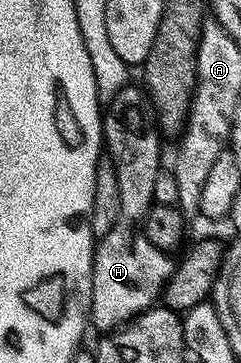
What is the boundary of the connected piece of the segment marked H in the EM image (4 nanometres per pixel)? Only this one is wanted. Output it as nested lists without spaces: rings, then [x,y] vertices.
[[[129,84],[117,92],[102,111],[105,154],[117,172],[117,188],[121,192],[121,216],[107,235],[98,239],[91,270],[89,322],[103,334],[150,309],[175,270],[172,255],[149,244],[142,228],[143,218],[154,203],[154,184],[161,173],[161,135],[155,120],[155,107],[146,89],[136,86]]]

